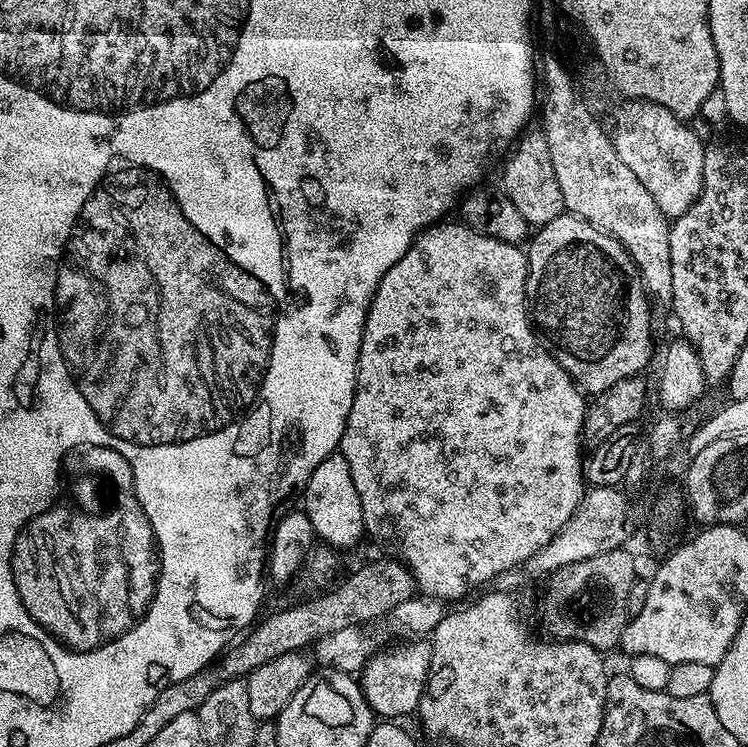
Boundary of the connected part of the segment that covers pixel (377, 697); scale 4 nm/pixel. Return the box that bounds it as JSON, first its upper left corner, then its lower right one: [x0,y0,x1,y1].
[359,638,432,718]

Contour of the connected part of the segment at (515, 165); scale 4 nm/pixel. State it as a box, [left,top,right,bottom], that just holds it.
[502,130,566,226]

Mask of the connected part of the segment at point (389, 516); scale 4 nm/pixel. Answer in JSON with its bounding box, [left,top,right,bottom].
[338,222,586,602]

